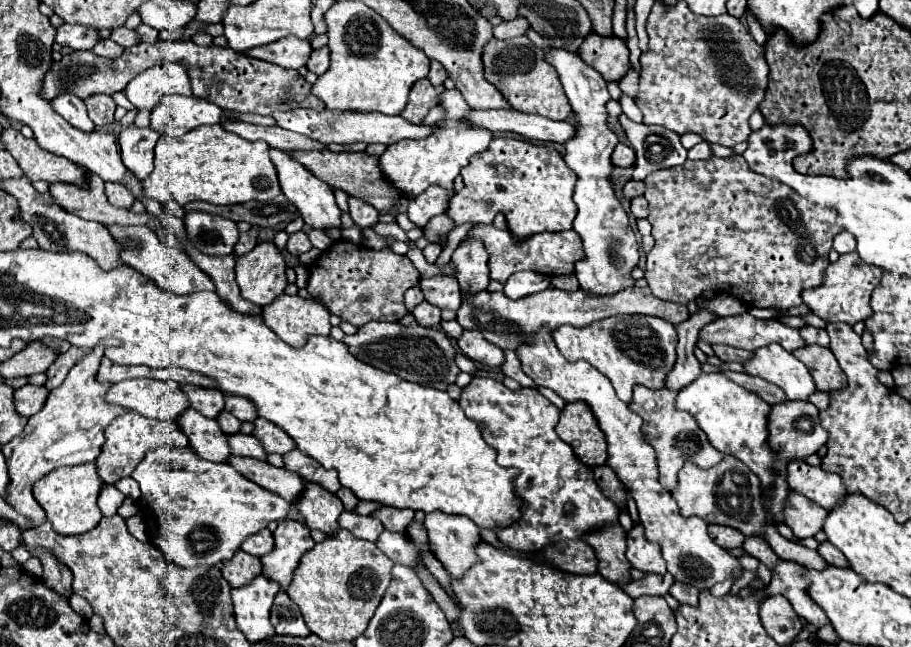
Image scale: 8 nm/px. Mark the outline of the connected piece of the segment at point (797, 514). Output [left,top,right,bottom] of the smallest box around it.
[785,491,827,539]

